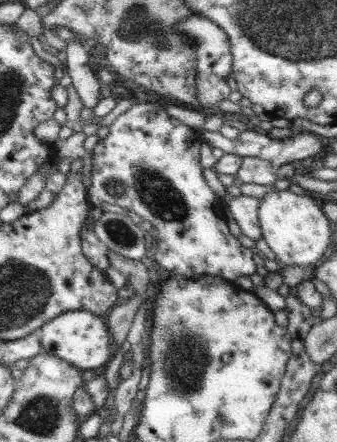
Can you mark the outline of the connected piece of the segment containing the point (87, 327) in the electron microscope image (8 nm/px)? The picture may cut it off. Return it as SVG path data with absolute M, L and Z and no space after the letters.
M71 310L61 313L45 323L37 334L43 353L61 358L82 372L106 366L107 362L112 359L111 343L113 341L105 319L85 310Z

